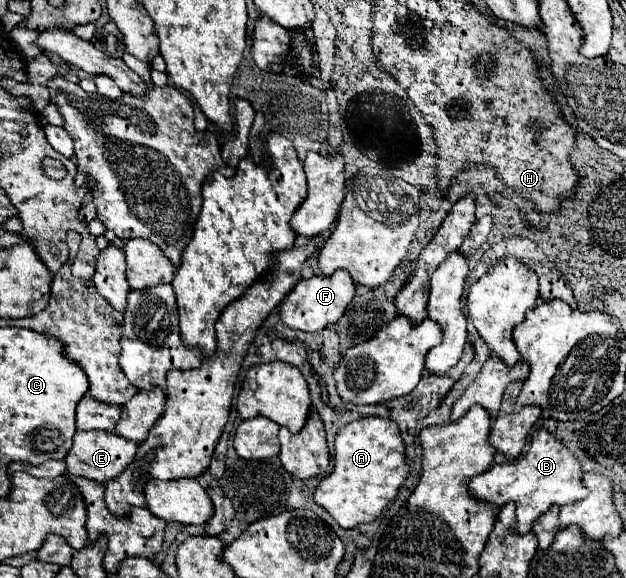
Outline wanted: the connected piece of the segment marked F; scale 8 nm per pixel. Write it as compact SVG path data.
M337 270L333 276L313 276L307 280L299 280L281 304L281 320L285 326L295 330L319 332L325 326L335 324L343 316L353 296L355 296L355 282L347 270Z

